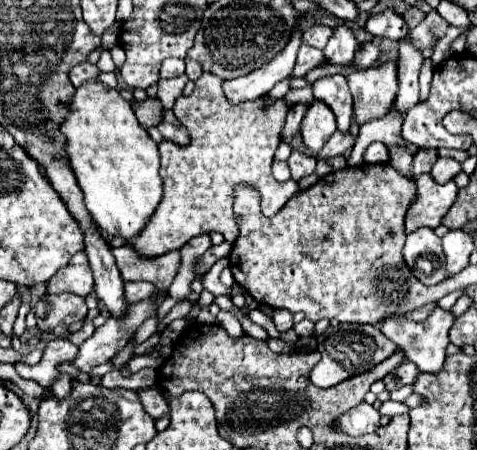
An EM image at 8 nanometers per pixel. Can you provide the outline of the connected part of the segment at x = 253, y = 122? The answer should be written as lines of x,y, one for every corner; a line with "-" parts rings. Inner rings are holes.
204,72
196,80
194,92
188,98
180,96
174,102
172,112
178,118
178,122
188,130
190,142
184,146
176,142
160,142
160,156
162,156
160,176
164,180
164,198
156,208
156,216
152,216
152,222
144,226
144,234
140,234
136,242
132,242
136,252
142,256
160,256
160,254
178,250
190,238
200,234
210,234
210,232
220,232
226,238
226,242
234,244
238,226
234,220
232,204
234,204
234,190
236,186
240,186
240,182
248,184
260,194
264,216
274,216
300,190
294,180
276,182
272,176
272,160
278,144
282,142
280,134
284,128
284,120
290,110
290,104
286,104
284,98
278,98
278,100
272,100
272,104
268,106
266,104
268,96
260,96
256,100
248,100
242,104
230,104
228,98
224,98
222,84
224,80
220,76

